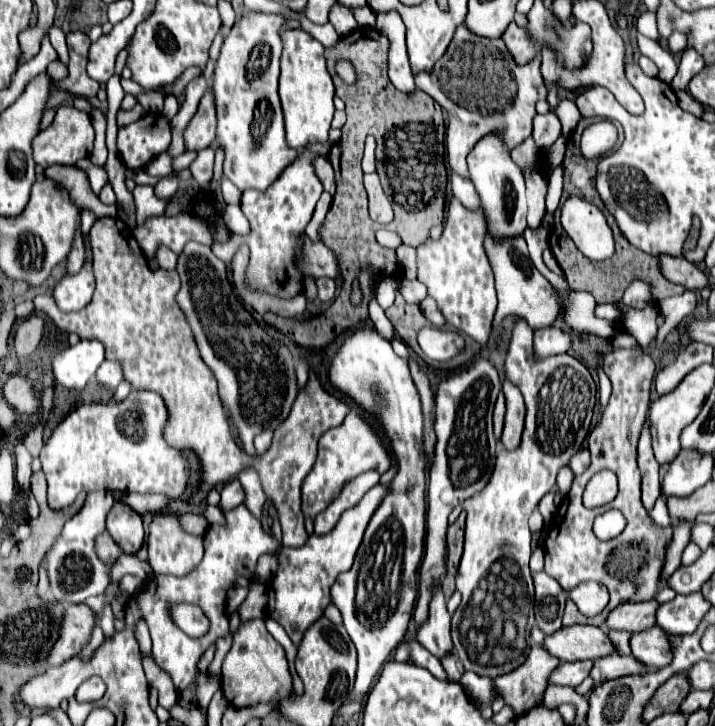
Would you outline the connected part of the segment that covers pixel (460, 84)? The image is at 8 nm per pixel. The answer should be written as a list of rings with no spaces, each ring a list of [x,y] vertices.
[[[464,25],[458,27],[446,55],[436,63],[434,71],[420,73],[416,77],[416,85],[418,85],[418,89],[422,89],[430,97],[434,97],[438,101],[438,105],[446,111],[448,123],[446,123],[446,141],[444,143],[446,143],[446,151],[448,151],[448,163],[452,165],[454,171],[458,171],[464,177],[468,177],[466,155],[472,151],[474,141],[482,139],[482,135],[486,135],[486,131],[502,131],[506,147],[514,149],[532,131],[532,119],[536,115],[536,109],[534,109],[536,101],[546,97],[546,87],[542,83],[538,57],[532,59],[528,65],[518,67],[502,39],[478,39],[476,35],[470,35],[470,31],[466,31]]]

